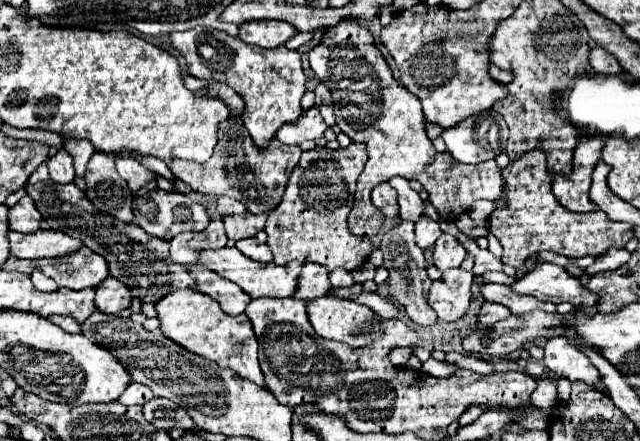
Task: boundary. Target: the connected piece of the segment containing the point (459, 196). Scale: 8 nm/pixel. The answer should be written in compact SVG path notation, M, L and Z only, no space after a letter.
M342 19L338 25L324 29L320 45L308 53L308 59L314 75L332 93L336 125L352 141L364 143L368 151L368 161L358 177L354 197L360 217L368 217L370 191L394 175L422 183L432 205L444 219L450 221L466 213L474 201L494 201L502 195L504 177L494 159L478 165L464 165L454 161L448 151L434 151L424 129L424 115L418 97L408 93L406 87L392 77L392 71L378 51L370 29L360 25L358 19Z

